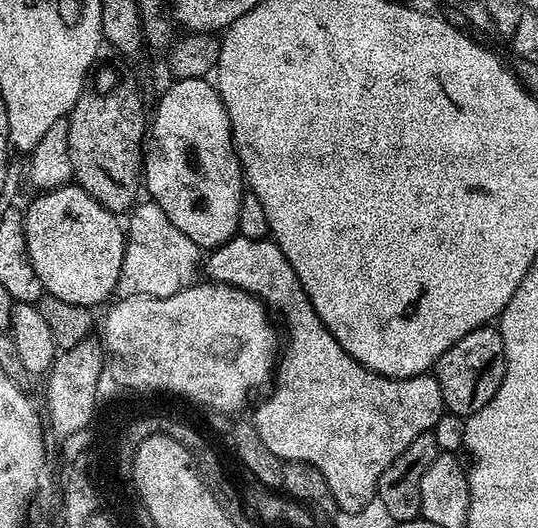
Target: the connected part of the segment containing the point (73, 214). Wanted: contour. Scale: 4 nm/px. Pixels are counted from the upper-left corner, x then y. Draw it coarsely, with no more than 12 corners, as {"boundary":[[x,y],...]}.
{"boundary":[[77,185],[34,197],[23,224],[44,292],[98,308],[125,231]]}

